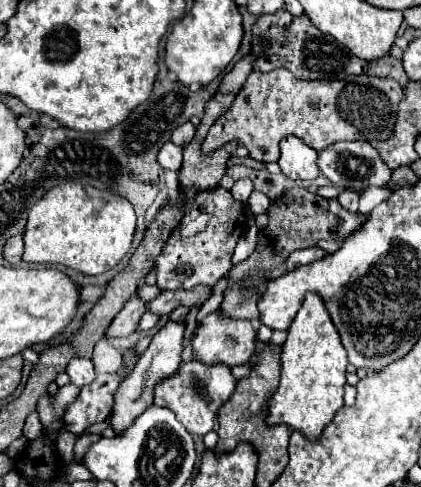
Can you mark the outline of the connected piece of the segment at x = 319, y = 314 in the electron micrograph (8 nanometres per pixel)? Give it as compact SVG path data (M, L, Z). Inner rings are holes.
M308 292L302 308L288 328L288 340L282 344L282 374L278 390L268 404L268 422L286 424L304 432L308 438L316 438L322 428L332 422L336 410L344 406L342 394L346 384L346 366L346 350L332 318L328 316L328 308L316 292Z

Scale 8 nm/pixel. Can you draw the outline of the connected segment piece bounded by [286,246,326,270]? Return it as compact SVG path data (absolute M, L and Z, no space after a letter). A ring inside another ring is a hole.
M318 246L304 248L304 250L296 250L296 252L292 252L292 254L288 256L286 266L288 266L288 270L294 270L294 268L298 268L298 266L308 266L308 264L312 264L312 262L316 262L316 260L320 260L320 258L324 258L324 256L326 256L326 252L320 250Z

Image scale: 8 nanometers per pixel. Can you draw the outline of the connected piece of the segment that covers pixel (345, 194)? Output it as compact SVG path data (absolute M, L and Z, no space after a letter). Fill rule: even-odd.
M342 190L340 196L338 196L338 202L350 212L358 210L358 200L360 200L360 194L354 192L354 190Z

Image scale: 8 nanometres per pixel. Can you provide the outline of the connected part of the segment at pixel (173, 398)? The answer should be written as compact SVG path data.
M194 358L192 362L182 364L180 370L176 372L176 376L172 376L172 378L164 380L160 386L156 386L154 404L170 408L190 434L204 436L214 428L214 414L230 398L234 388L236 388L236 380L230 374L228 366L218 364L218 366L208 368Z

